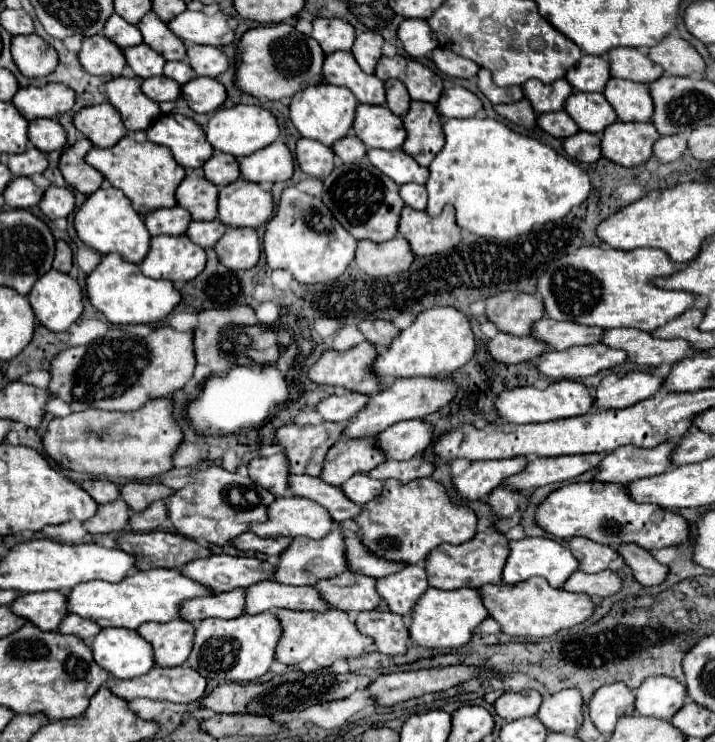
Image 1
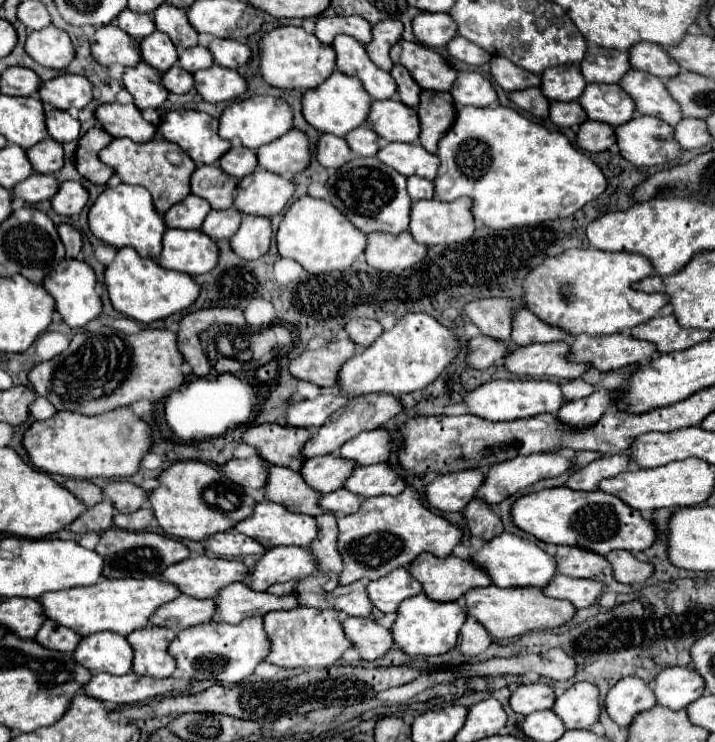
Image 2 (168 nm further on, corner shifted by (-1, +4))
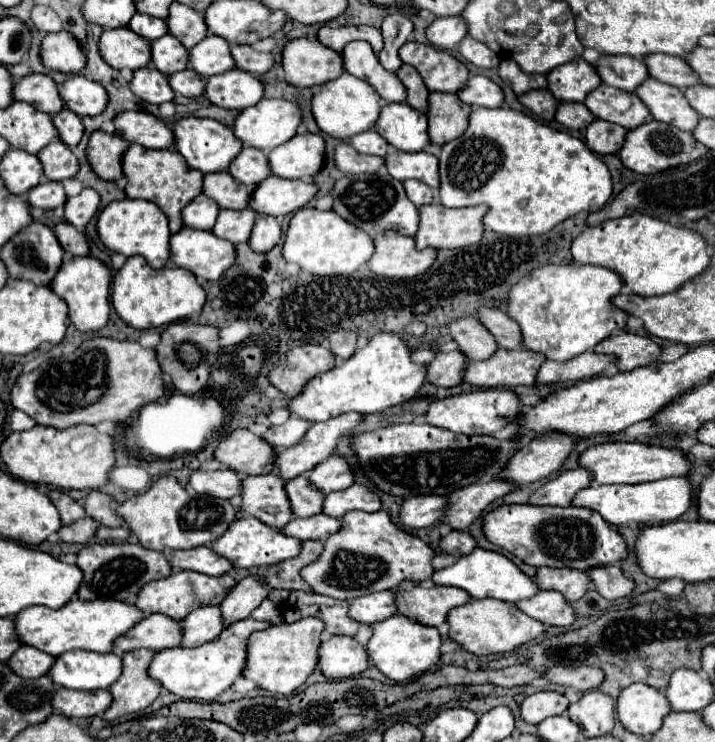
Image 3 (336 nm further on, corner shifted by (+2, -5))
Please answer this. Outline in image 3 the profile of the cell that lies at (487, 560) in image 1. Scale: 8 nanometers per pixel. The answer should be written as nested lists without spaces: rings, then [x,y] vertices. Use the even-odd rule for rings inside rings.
[[[402,581],[394,589],[394,601],[398,613],[414,619],[416,623],[438,627],[446,621],[446,615],[452,607],[466,605],[470,595],[458,587],[438,587],[438,585],[414,585]]]

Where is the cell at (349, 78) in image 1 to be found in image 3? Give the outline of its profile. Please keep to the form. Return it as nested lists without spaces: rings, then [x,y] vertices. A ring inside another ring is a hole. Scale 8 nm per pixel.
[[[352,41],[342,51],[344,57],[344,69],[358,79],[368,81],[382,99],[388,103],[402,103],[406,101],[406,89],[402,87],[402,81],[396,79],[396,73],[390,73],[378,63],[376,53],[366,41]]]

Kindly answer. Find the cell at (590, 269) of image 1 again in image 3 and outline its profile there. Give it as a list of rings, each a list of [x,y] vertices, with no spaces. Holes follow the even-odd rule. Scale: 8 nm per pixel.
[[[544,265],[534,269],[532,273],[524,275],[508,293],[508,315],[520,325],[522,331],[522,347],[542,353],[546,359],[552,361],[568,361],[584,351],[594,349],[602,339],[610,337],[614,331],[620,331],[626,325],[628,315],[618,311],[612,305],[612,297],[620,293],[622,279],[608,271],[606,267],[596,265]]]

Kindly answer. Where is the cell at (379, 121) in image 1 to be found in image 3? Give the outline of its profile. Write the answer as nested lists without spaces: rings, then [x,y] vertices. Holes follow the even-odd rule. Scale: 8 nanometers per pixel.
[[[388,103],[382,107],[380,119],[374,127],[390,145],[402,151],[422,151],[428,143],[428,119],[414,111],[408,103]]]

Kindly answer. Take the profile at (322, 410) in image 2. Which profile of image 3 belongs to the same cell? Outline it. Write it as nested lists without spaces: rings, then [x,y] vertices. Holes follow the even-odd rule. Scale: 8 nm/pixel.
[[[290,417],[286,423],[282,425],[276,425],[276,427],[270,427],[262,439],[272,445],[274,449],[280,449],[280,447],[292,447],[296,445],[302,435],[308,431],[312,423],[310,421],[304,421],[304,419],[296,419],[296,417]]]

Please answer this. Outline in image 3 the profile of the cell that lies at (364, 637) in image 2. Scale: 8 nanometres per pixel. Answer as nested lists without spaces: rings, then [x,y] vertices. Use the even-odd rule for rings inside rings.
[[[334,635],[322,641],[318,649],[318,671],[328,679],[344,679],[366,671],[368,655],[354,637]]]

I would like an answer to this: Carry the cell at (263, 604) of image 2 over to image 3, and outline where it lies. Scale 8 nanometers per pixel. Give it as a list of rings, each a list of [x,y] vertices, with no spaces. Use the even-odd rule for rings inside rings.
[[[200,607],[192,611],[180,623],[182,627],[182,647],[200,647],[216,639],[226,627],[222,627],[222,617],[218,607]]]

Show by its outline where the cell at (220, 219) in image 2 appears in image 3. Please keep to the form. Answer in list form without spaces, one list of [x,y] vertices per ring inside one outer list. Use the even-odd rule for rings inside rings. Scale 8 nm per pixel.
[[[246,207],[242,211],[222,209],[212,231],[216,237],[226,239],[230,243],[246,243],[250,239],[250,229],[254,227],[256,217],[258,217],[258,213],[250,207]]]

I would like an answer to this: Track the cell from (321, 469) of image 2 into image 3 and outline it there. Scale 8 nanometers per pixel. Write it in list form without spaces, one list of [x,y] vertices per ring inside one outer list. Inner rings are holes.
[[[298,477],[292,481],[286,481],[286,495],[290,499],[290,507],[296,517],[310,517],[320,513],[324,495],[314,489],[314,485],[308,483],[306,477]]]

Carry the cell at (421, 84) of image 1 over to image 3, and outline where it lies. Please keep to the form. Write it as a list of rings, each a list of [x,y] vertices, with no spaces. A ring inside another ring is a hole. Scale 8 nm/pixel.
[[[408,41],[400,49],[400,59],[420,71],[430,91],[456,93],[468,79],[468,67],[462,61],[432,45]]]

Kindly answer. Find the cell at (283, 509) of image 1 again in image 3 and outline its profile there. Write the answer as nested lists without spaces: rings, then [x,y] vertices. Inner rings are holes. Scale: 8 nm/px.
[[[242,517],[242,519],[236,519],[226,529],[226,533],[212,543],[212,549],[220,557],[228,559],[234,569],[258,569],[258,567],[268,567],[268,565],[280,563],[284,559],[290,559],[292,555],[298,555],[300,543],[298,543],[298,539],[286,537],[280,531],[266,527],[262,521],[258,521],[254,517]]]

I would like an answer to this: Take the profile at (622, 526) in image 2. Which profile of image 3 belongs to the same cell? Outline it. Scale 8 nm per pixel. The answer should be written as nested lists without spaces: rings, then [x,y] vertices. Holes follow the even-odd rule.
[[[500,505],[482,521],[484,537],[510,551],[532,567],[570,567],[588,571],[594,567],[626,559],[622,535],[610,527],[596,511],[582,507],[534,507],[534,505]]]

